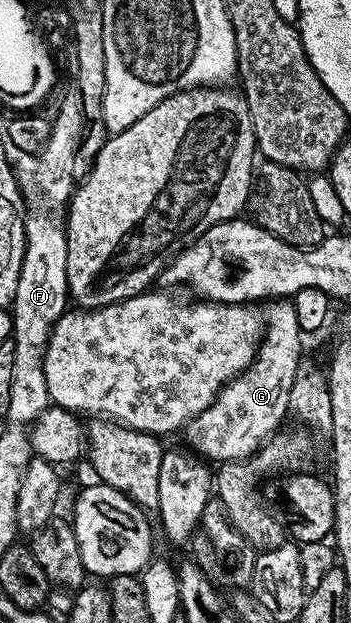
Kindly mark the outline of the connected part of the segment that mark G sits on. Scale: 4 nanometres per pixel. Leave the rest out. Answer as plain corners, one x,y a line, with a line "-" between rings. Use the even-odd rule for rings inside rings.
271,301
266,304
266,307
263,341
259,344
259,352
255,354
255,360
240,375
236,375
234,379
230,379
224,385
217,393
215,400
209,405
209,409
205,409
196,419
190,419
187,422
185,428
189,445
187,447
208,460
215,459
214,461
219,463
228,463
238,459
247,459
254,451
263,446
263,442
268,437
284,426
283,418
288,418
293,377
297,377
297,365
305,355
305,351
303,351
304,336
297,325
294,302

